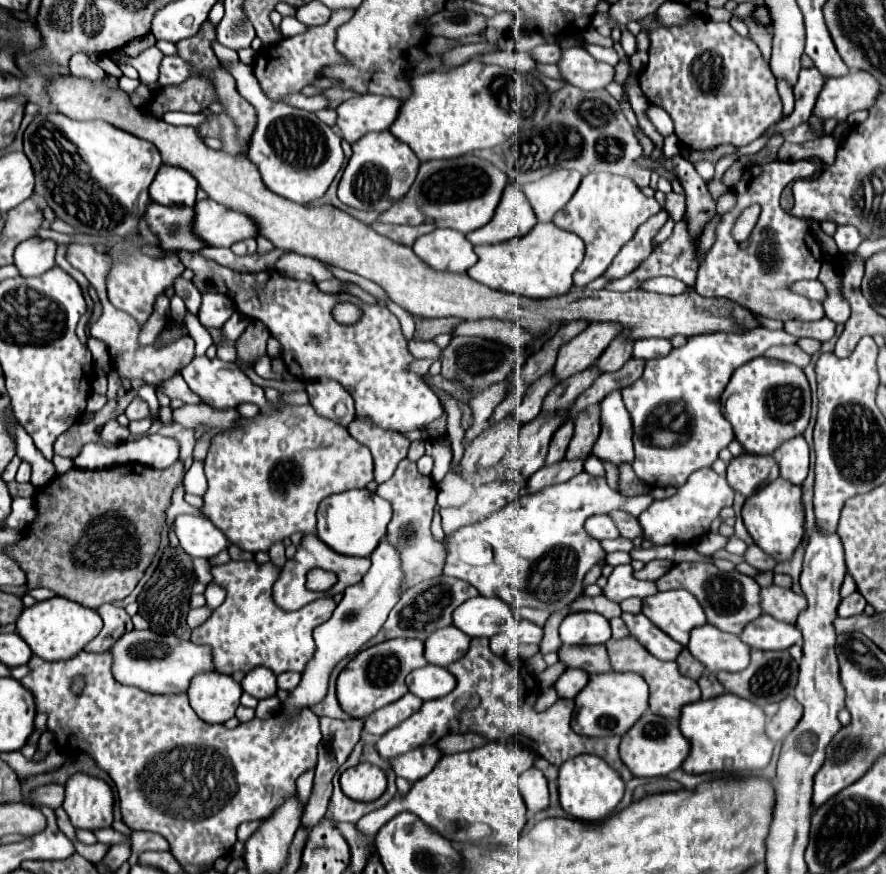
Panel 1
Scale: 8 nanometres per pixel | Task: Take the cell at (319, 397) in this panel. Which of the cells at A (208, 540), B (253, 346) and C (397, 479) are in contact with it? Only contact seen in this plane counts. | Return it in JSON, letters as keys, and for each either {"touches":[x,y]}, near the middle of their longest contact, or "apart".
{"A":"apart","B":"apart","C":"apart"}

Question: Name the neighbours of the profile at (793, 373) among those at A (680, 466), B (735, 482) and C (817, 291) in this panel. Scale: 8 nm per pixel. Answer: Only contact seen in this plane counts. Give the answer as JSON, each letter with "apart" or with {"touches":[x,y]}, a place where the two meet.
{"A":{"touches":[725,389]},"B":{"touches":[758,454]},"C":"apart"}

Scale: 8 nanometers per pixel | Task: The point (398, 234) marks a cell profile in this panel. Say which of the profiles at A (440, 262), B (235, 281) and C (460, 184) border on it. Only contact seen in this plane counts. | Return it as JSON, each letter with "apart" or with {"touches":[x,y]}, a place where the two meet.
{"A":{"touches":[423,234]},"B":"apart","C":{"touches":[394,223]}}

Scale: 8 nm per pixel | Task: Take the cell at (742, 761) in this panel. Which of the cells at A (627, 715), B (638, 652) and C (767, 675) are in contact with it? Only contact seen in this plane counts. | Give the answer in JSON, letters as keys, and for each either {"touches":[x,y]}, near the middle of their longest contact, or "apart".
{"A":"apart","B":{"touches":[686,704]},"C":{"touches":[743,698]}}

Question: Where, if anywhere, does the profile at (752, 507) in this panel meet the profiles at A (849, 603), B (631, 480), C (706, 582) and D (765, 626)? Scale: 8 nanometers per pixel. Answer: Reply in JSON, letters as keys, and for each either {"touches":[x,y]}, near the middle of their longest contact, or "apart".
{"A":"apart","B":"apart","C":"apart","D":"apart"}

